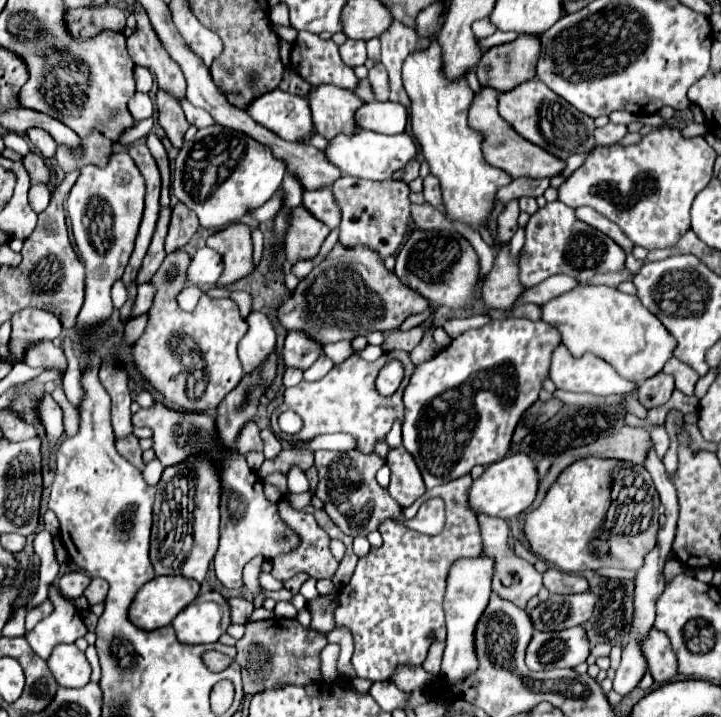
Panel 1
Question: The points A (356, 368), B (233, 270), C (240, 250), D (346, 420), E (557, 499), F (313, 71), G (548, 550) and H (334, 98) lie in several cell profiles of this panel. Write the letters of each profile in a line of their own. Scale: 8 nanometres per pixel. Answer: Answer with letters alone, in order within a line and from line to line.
A D
B C
E G
F
H

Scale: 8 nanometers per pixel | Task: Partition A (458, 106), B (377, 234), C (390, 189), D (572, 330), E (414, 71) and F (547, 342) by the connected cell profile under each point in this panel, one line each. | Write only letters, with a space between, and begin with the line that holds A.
A E
B C
D
F

